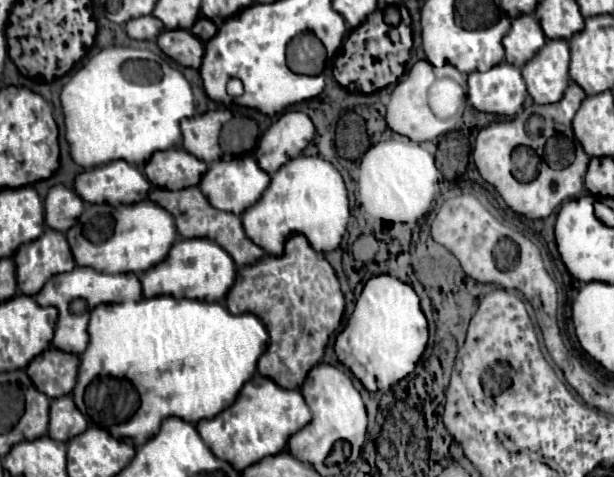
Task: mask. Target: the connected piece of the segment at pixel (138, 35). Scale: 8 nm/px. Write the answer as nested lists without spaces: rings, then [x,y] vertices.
[[[140,16],[126,24],[126,32],[134,40],[156,40],[164,30],[164,24],[154,16]]]

